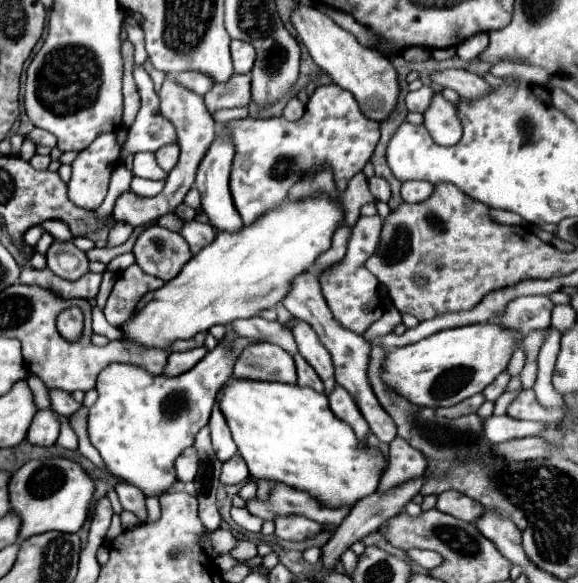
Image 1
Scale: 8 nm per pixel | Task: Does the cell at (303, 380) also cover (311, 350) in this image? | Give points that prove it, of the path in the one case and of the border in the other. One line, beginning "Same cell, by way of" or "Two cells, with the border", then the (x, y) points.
Two cells, with the border (298, 353), (308, 361), (308, 364), (314, 368), (316, 374), (322, 379), (324, 393)

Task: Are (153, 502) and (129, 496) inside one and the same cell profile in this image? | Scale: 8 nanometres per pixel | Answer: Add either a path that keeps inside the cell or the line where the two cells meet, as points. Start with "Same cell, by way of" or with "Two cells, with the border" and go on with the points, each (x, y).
Two cells, with the border (145, 498), (147, 509), (147, 520), (145, 521), (145, 523)

